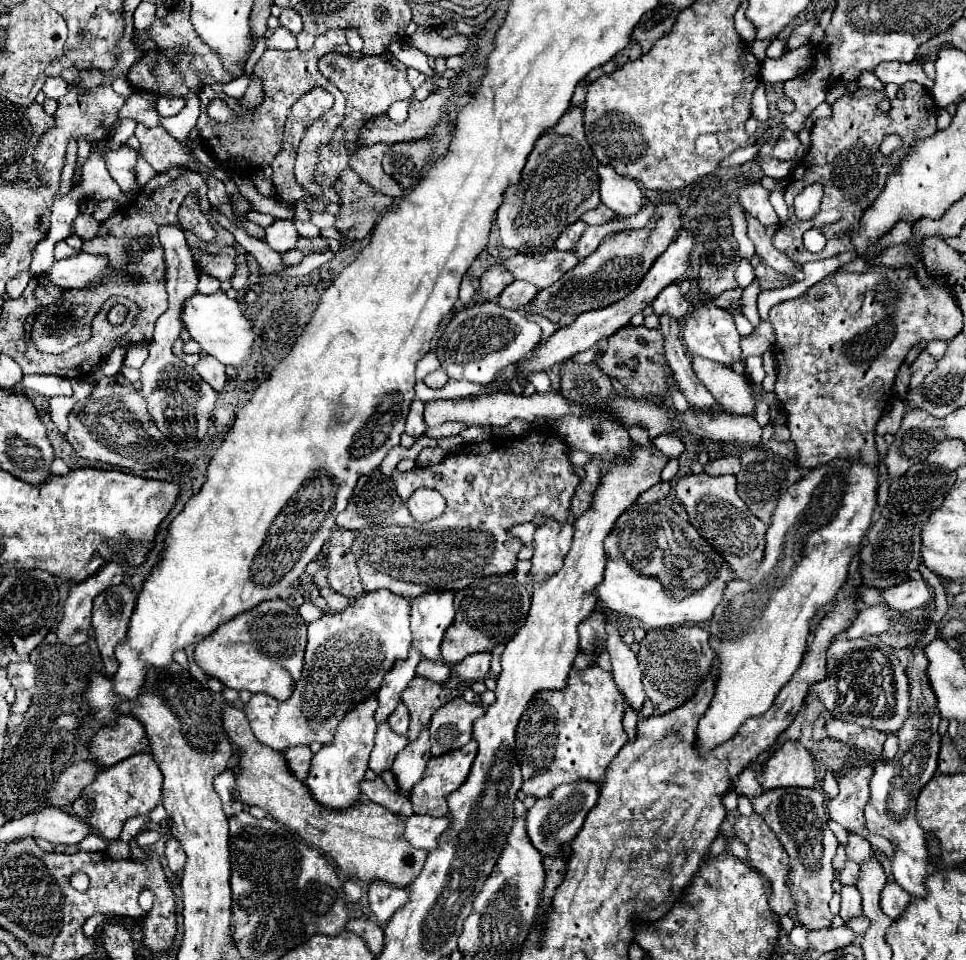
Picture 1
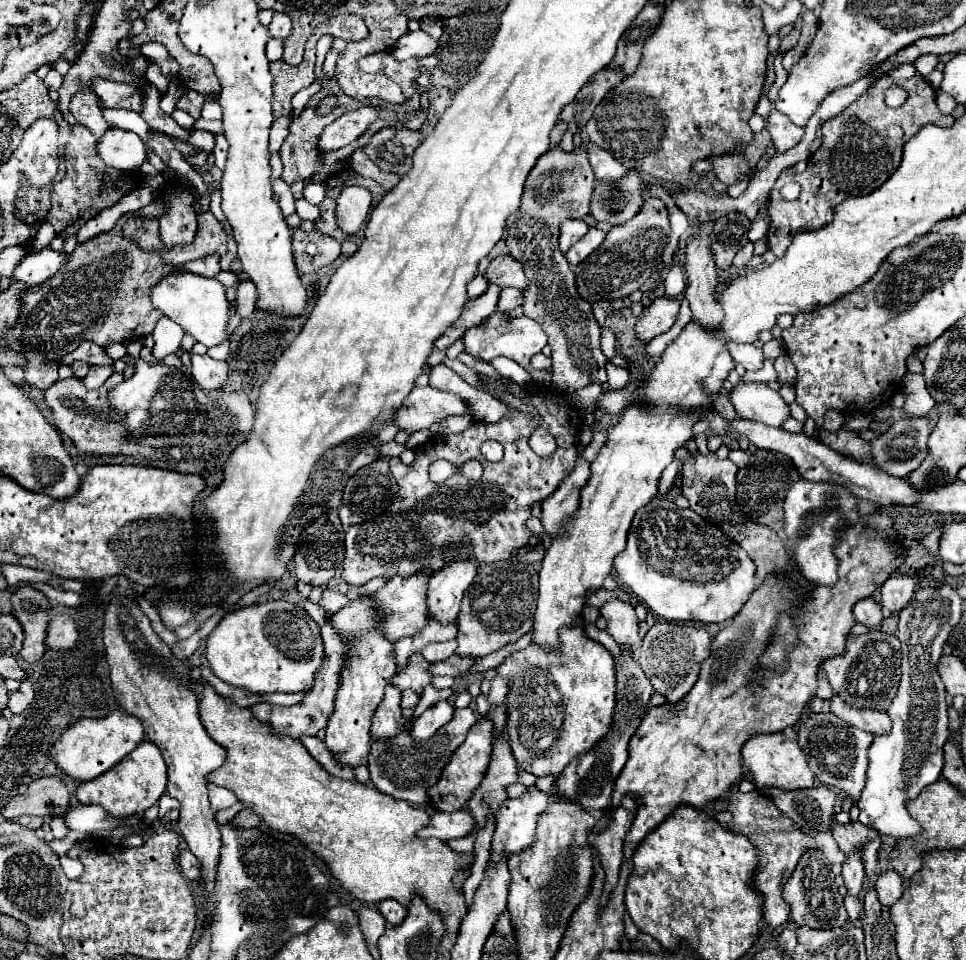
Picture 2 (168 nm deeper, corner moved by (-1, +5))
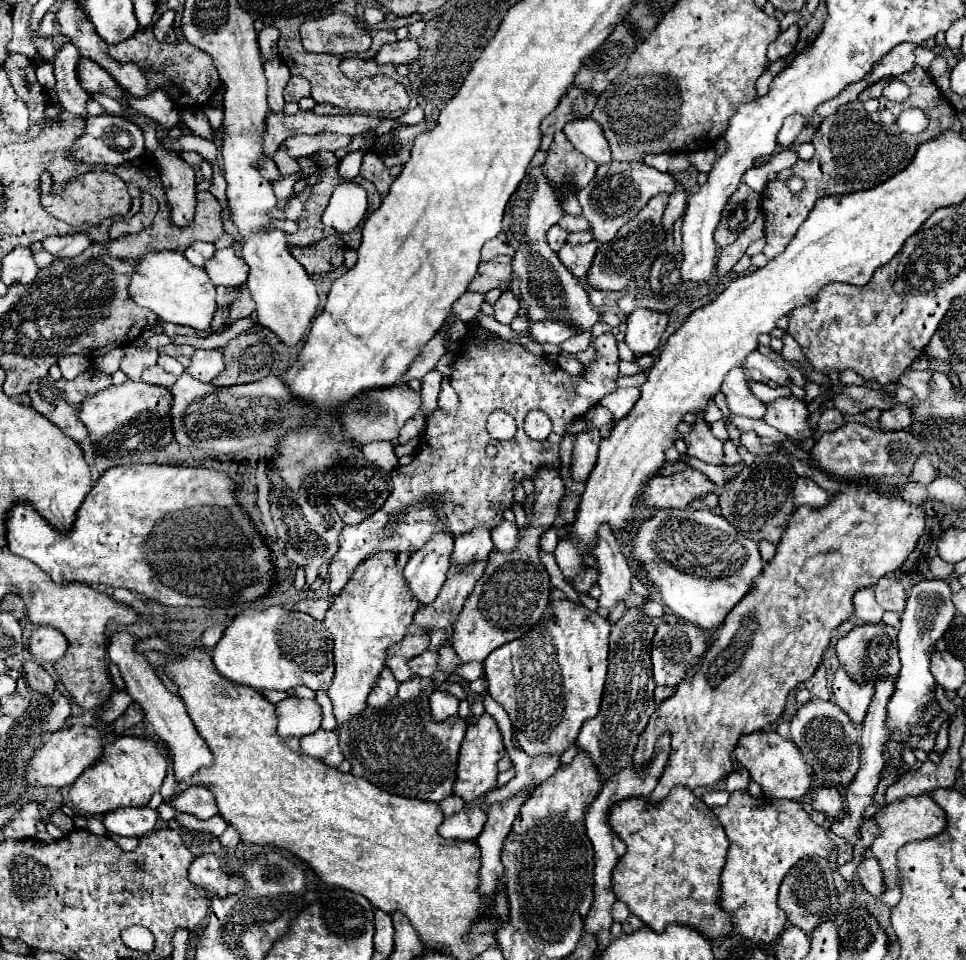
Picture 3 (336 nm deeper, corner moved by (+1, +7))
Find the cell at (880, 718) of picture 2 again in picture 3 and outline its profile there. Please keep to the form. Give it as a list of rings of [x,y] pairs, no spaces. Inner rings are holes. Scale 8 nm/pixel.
[[[839,668],[839,672],[835,674],[835,680],[833,680],[833,698],[835,698],[835,704],[855,724],[863,724],[863,720],[867,716],[867,708],[869,708],[871,698],[873,698],[873,686],[869,686],[869,684],[855,684]]]

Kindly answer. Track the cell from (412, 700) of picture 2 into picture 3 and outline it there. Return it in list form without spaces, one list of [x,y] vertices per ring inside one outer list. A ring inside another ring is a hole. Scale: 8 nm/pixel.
[[[443,644],[439,648],[435,676],[413,676],[411,680],[399,685],[395,700],[391,700],[383,712],[367,708],[359,720],[351,720],[347,728],[337,730],[339,746],[343,748],[345,758],[351,762],[351,772],[355,776],[361,776],[397,796],[431,802],[439,802],[451,796],[457,770],[457,754],[465,736],[467,722],[459,716],[451,716],[445,722],[433,722],[429,714],[429,696],[435,691],[435,685],[440,684],[441,680],[447,680],[459,664],[461,661],[451,644]]]

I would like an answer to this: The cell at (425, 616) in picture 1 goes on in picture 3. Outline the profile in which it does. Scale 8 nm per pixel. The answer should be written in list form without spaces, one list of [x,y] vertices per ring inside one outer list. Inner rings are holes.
[[[475,528],[475,532],[455,538],[451,552],[451,568],[467,568],[469,564],[483,562],[493,550],[491,532],[487,528]]]

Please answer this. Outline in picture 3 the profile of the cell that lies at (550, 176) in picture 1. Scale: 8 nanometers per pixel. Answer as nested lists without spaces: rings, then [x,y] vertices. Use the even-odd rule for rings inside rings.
[[[535,166],[529,170],[529,174],[521,180],[517,192],[511,196],[505,218],[503,218],[503,232],[507,236],[507,244],[515,250],[513,256],[513,282],[511,292],[519,298],[521,306],[527,310],[527,314],[535,320],[555,320],[569,324],[577,330],[577,334],[583,334],[591,330],[595,322],[602,321],[612,328],[621,323],[619,317],[611,312],[601,315],[593,310],[589,304],[589,294],[583,286],[583,282],[563,266],[563,262],[557,258],[557,254],[547,244],[547,230],[557,224],[563,218],[563,198],[561,192],[555,190],[553,182],[543,174],[543,166]]]

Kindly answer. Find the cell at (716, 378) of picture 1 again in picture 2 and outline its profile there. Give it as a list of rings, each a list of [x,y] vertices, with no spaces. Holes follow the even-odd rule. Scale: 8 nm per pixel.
[[[739,382],[729,394],[729,400],[741,418],[751,418],[753,422],[781,428],[781,424],[791,418],[789,404],[781,398],[779,392],[771,390],[763,382]]]

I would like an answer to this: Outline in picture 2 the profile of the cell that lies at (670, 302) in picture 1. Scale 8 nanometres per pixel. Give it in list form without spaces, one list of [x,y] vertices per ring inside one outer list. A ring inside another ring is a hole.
[[[655,298],[649,308],[643,310],[643,314],[637,318],[637,328],[635,334],[637,338],[647,344],[651,342],[655,336],[665,334],[677,320],[679,314],[679,300],[677,298]]]

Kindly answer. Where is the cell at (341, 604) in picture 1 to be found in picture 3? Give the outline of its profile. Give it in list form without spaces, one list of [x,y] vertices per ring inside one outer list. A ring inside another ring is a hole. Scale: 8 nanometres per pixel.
[[[301,600],[295,604],[295,610],[305,612],[305,614],[313,616],[315,620],[323,620],[329,606],[331,606],[329,600]]]

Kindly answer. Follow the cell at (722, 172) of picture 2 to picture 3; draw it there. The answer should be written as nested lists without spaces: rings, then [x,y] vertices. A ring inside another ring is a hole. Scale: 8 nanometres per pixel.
[[[705,148],[705,150],[691,152],[691,154],[689,154],[689,162],[691,162],[699,172],[705,172],[705,174],[711,172],[715,160],[717,160],[717,152],[715,152],[713,148]]]

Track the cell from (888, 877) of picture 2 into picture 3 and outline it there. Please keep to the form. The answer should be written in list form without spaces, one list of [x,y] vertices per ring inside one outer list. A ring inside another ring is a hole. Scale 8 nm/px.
[[[867,856],[859,864],[859,880],[865,886],[869,894],[873,894],[877,900],[883,896],[885,886],[883,886],[883,870],[879,866],[879,860],[873,856]]]

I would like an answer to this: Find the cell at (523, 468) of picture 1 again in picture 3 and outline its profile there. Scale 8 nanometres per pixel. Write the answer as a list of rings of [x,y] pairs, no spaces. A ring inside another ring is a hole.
[[[611,332],[601,334],[595,340],[595,350],[595,362],[581,376],[569,376],[545,360],[545,356],[533,356],[517,344],[499,340],[499,344],[475,346],[471,340],[465,340],[449,376],[461,406],[455,414],[435,410],[429,416],[421,436],[421,448],[411,464],[397,466],[391,472],[393,492],[385,504],[361,524],[343,528],[339,552],[329,566],[329,590],[341,592],[355,568],[373,554],[413,554],[441,530],[457,538],[477,526],[499,526],[503,512],[513,508],[515,484],[521,484],[523,478],[533,480],[541,468],[559,468],[559,442],[567,424],[583,416],[607,392],[615,390],[615,378],[619,376],[615,336]],[[493,410],[503,410],[515,418],[517,432],[513,440],[495,440],[489,436],[485,424]],[[531,410],[545,412],[553,422],[549,438],[541,442],[531,440],[523,430],[523,420]],[[487,444],[497,446],[499,452],[495,458],[487,458]]]

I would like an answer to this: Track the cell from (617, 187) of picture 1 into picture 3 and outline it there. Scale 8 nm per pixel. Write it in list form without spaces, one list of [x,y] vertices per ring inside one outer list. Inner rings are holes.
[[[593,118],[587,120],[575,120],[563,128],[569,142],[575,146],[575,150],[583,152],[589,160],[593,160],[597,166],[611,162],[611,152],[607,146],[607,140],[603,136],[603,130],[599,124],[595,124]]]

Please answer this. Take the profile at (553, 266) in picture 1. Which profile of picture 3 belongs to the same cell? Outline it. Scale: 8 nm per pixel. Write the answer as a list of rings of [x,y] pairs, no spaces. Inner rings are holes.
[[[497,256],[489,262],[481,262],[475,280],[471,280],[469,290],[475,292],[489,292],[493,288],[501,288],[507,290],[513,278],[513,270],[511,270],[511,258],[509,256]]]

